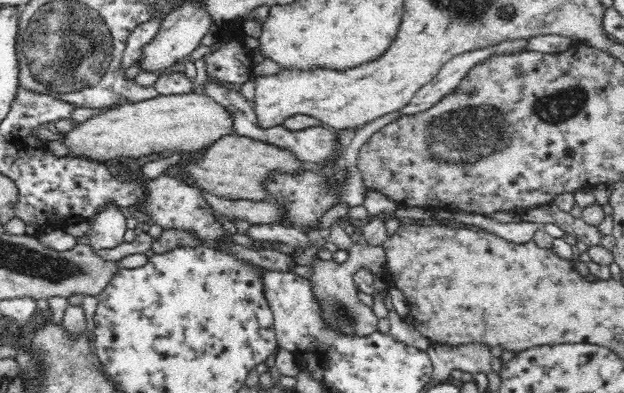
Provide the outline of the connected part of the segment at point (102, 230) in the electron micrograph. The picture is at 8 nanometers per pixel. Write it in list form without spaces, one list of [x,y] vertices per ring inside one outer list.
[[[115,205],[103,206],[90,220],[89,245],[98,250],[109,250],[123,243],[127,230],[125,216]]]

